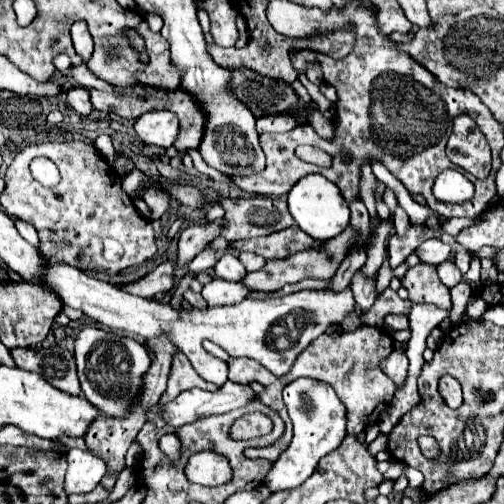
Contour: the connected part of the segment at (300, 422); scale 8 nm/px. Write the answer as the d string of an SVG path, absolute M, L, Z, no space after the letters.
M303 378L303 384L287 384L283 390L283 400L289 412L289 418L293 422L293 440L289 444L289 448L277 458L277 462L273 464L273 468L269 470L269 474L265 476L265 486L271 492L279 492L279 490L291 490L301 486L315 470L317 462L329 454L331 450L335 450L343 438L345 438L345 406L341 404L341 400L337 398L337 394L333 392L331 386L323 384L323 382L315 382L309 378Z

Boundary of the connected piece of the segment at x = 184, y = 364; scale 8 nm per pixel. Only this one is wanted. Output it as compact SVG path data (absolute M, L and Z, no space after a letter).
M177 352L173 356L173 370L169 372L169 384L167 384L167 390L161 398L161 402L169 402L173 398L179 396L181 390L189 390L189 388L201 388L201 390L217 390L215 384L203 380L191 366L191 362L187 360L185 354Z

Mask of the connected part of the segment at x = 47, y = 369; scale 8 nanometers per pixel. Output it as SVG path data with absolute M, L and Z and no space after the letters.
M51 346L51 348L15 348L11 352L15 366L37 372L43 378L49 380L49 384L57 386L59 390L79 396L79 380L77 380L77 368L73 352L63 346Z

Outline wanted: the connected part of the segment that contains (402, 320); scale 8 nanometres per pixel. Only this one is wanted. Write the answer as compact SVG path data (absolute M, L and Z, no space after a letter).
M388 314L384 320L385 323L396 331L408 329L409 328L408 318L403 315L397 315L397 316L396 315L397 314Z

